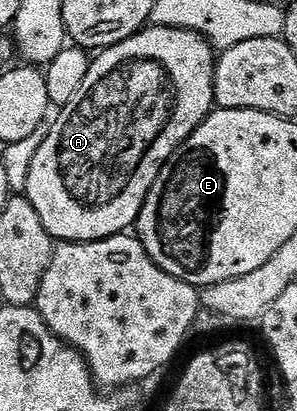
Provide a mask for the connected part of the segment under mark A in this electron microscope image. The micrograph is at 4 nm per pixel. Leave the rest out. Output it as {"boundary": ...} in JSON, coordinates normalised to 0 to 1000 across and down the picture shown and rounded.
{"boundary":[[[519,63],[481,66],[441,90],[421,92],[418,100],[367,109],[310,144],[300,180],[286,180],[286,202],[273,207],[273,219],[259,219],[259,238],[246,238],[246,248],[219,255],[195,275],[199,285],[178,292],[165,316],[165,336],[152,336],[138,365],[125,365],[121,380],[111,382],[111,404],[98,411],[98,443],[84,474],[111,501],[111,511],[125,511],[152,560],[172,577],[199,589],[350,584],[370,574],[424,567],[438,557],[428,552],[438,545],[444,552],[465,538],[502,462],[515,462],[515,443],[529,443],[542,414],[569,394],[576,377],[657,324],[663,307],[690,299],[727,260],[724,231],[717,229],[727,144],[727,129],[697,105],[694,92],[670,88],[660,78],[640,78],[620,68],[525,68]]]}

